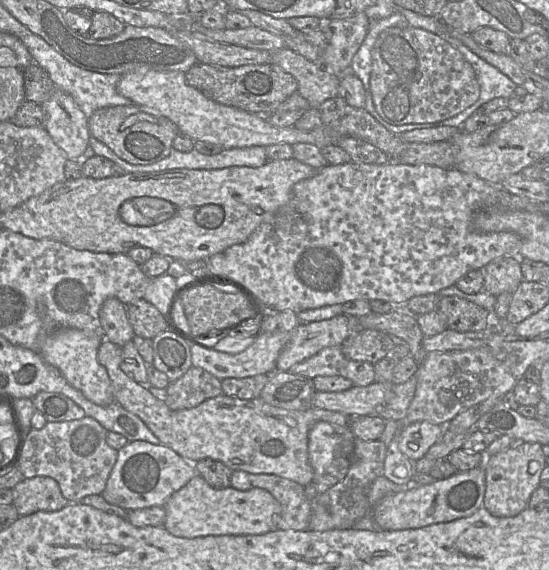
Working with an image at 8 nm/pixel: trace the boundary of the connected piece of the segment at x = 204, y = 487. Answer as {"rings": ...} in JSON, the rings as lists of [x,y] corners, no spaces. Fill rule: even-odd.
{"rings":[[[199,474],[174,492],[163,507],[166,515],[163,527],[182,538],[266,534],[275,530],[274,516],[281,513],[280,503],[264,489],[214,489]]]}

